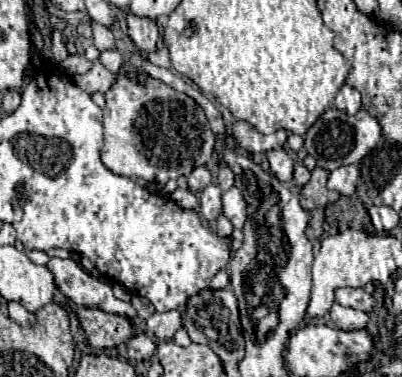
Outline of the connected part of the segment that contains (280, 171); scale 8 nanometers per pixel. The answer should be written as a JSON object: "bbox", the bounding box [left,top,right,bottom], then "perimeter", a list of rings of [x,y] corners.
{"bbox":[267,148,293,182],"perimeter":[[[281,148],[281,150],[269,150],[267,160],[271,164],[271,172],[279,178],[279,182],[291,182],[293,180],[293,158]]]}

